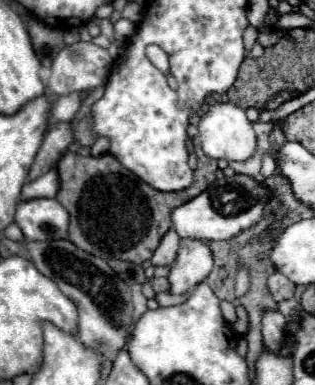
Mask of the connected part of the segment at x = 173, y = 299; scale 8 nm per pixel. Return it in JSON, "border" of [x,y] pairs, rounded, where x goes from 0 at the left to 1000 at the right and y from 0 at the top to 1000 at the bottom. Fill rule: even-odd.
{"border":[[[505,761],[505,766],[498,766],[498,787],[505,787],[511,797],[530,797],[530,792],[568,792],[568,787],[581,787],[587,777],[600,777],[600,761],[581,761],[581,766]]]}

